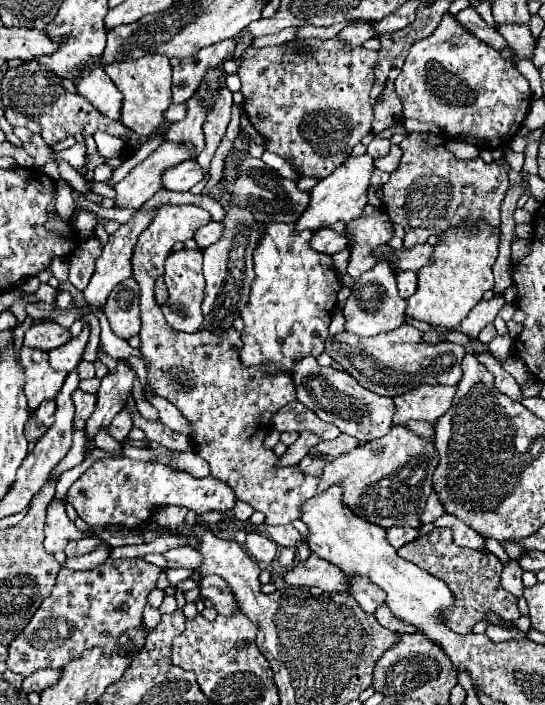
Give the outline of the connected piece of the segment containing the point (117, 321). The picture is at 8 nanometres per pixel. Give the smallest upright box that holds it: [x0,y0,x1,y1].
[104,279,140,339]

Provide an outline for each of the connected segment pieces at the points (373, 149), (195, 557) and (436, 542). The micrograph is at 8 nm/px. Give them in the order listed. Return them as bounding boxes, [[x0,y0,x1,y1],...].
[[366,137,390,159],[164,547,202,571],[398,527,520,633]]

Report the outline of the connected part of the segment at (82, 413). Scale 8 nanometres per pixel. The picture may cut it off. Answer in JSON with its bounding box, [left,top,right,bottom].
[72,391,96,419]

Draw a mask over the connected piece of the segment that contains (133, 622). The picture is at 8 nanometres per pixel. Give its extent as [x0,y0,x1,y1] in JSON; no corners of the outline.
[8,557,162,677]

